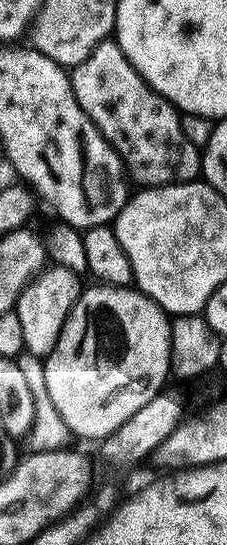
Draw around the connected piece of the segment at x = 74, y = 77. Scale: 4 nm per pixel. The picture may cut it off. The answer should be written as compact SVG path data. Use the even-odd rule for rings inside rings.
M107 38L103 40L102 43L97 44L92 50L92 54L88 54L88 58L84 58L84 62L80 62L73 68L72 75L70 76L70 84L74 87L74 96L78 99L78 107L81 108L83 117L85 117L89 123L94 125L95 129L100 133L100 136L102 132L101 139L109 144L110 147L122 157L124 161L125 175L129 177L133 183L135 180L135 182L138 183L138 186L160 188L163 184L189 184L199 179L202 170L202 157L200 155L200 150L192 142L188 142L188 138L184 138L182 118L179 109L175 108L170 101L161 96L159 92L156 91L152 85L150 85L150 83L136 71L136 69L134 69L130 59L122 53L122 48L113 39Z

